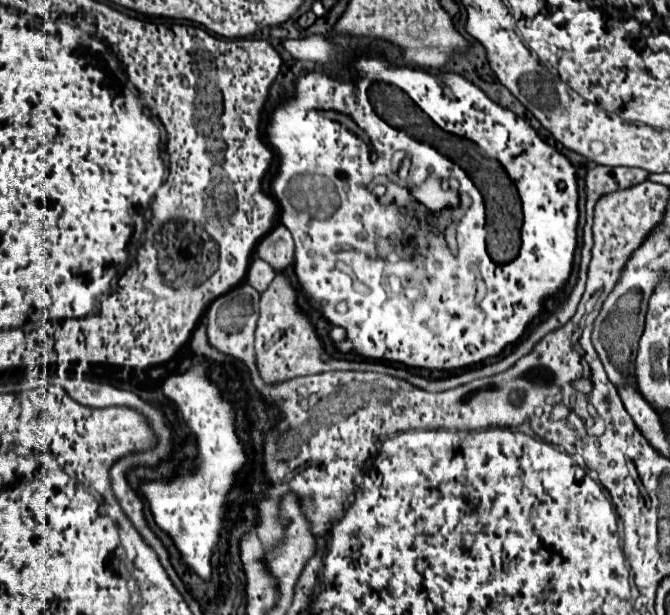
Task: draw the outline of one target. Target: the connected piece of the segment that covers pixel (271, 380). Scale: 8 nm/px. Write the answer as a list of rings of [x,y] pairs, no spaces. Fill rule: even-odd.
[[[277,274],[275,280],[269,284],[269,288],[261,294],[261,300],[259,300],[259,320],[257,320],[257,330],[255,330],[255,358],[257,358],[257,370],[259,370],[259,376],[263,378],[265,384],[279,384],[279,382],[285,382],[285,380],[291,380],[291,378],[297,378],[297,376],[309,376],[309,374],[321,374],[321,372],[329,372],[329,370],[371,370],[371,372],[381,372],[381,374],[389,374],[389,376],[395,376],[395,378],[401,378],[401,380],[407,380],[409,384],[421,388],[421,390],[427,390],[427,392],[445,392],[445,390],[451,390],[453,388],[453,380],[455,376],[451,378],[445,378],[445,380],[427,380],[427,378],[421,378],[421,376],[415,376],[411,374],[407,368],[395,368],[395,366],[387,366],[387,364],[379,364],[379,362],[347,362],[347,360],[329,360],[327,354],[323,352],[323,346],[321,346],[321,340],[319,336],[315,334],[315,326],[311,324],[311,320],[299,310],[299,306],[295,304],[297,300],[297,294],[291,286],[291,282],[283,276],[283,274]]]

